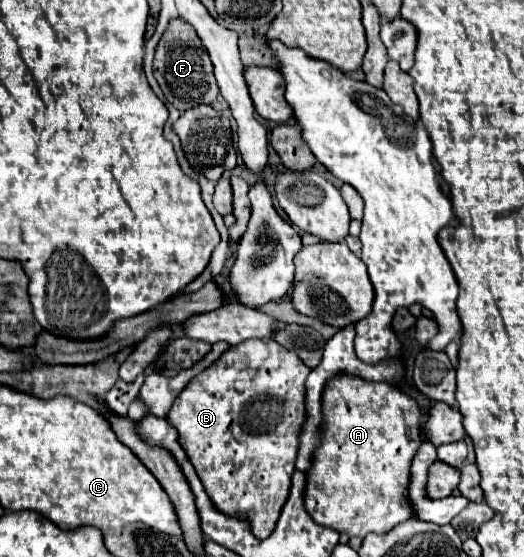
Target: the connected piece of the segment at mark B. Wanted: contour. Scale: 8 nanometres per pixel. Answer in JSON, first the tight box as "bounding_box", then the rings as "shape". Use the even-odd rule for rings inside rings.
{"bounding_box":[168,339,310,539],"shape":[[[250,339],[230,347],[218,361],[198,373],[176,397],[168,421],[178,431],[178,441],[194,465],[208,497],[220,513],[248,519],[256,539],[274,531],[280,511],[290,493],[290,479],[298,453],[300,425],[304,423],[304,379],[310,369],[296,353],[290,353],[272,339]]]}

